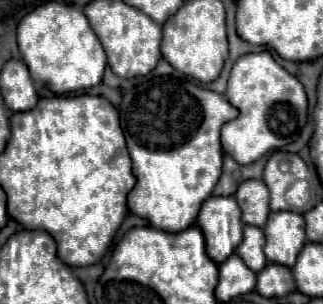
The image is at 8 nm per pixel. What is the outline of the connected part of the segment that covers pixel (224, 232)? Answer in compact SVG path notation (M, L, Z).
M209 197L197 217L197 225L205 231L205 249L211 261L223 263L243 241L241 209L235 197Z

